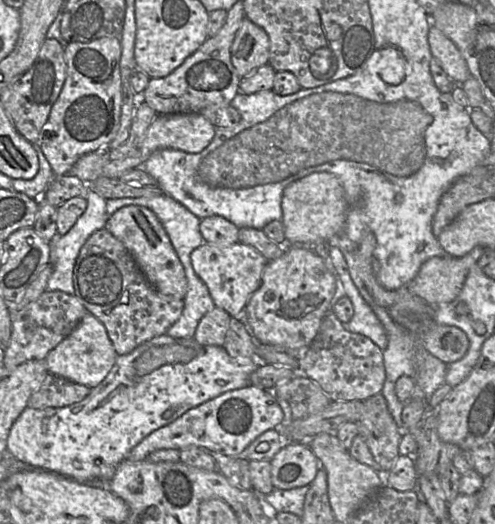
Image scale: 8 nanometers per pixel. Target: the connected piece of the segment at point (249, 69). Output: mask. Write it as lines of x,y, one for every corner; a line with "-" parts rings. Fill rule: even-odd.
245,17
231,46
231,63
241,78
268,64
270,40
267,33

